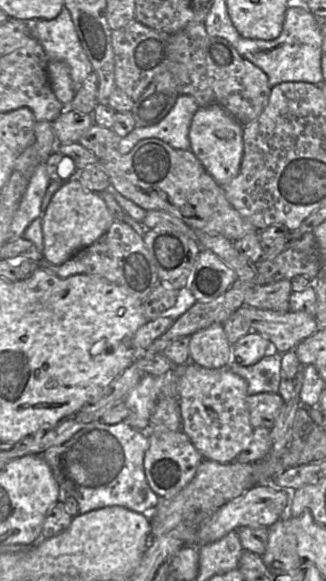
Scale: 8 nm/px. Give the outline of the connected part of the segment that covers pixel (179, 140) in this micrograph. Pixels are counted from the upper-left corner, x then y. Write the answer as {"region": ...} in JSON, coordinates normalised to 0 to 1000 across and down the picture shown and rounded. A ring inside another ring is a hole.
{"region":[[[549,164],[528,188],[488,212],[457,219],[417,217],[405,227],[368,238],[365,262],[390,265],[426,243],[451,238],[494,239],[537,256],[583,258],[580,222],[610,186],[589,165]]]}

